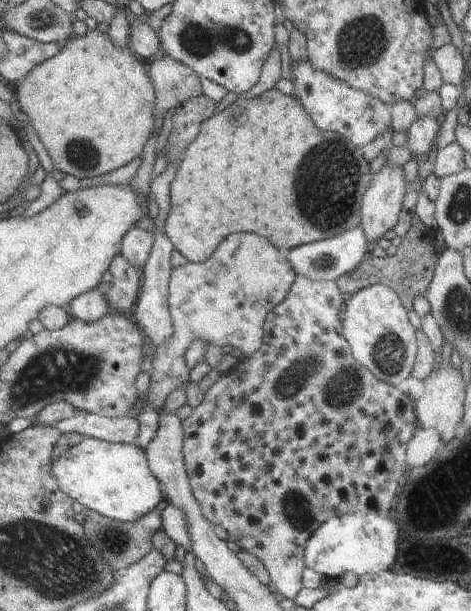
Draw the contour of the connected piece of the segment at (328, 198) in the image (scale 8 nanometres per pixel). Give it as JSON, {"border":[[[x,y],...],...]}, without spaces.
{"border":[[[275,87],[258,97],[237,99],[230,106],[227,106],[224,111],[204,120],[198,139],[186,150],[185,154],[183,164],[180,169],[176,170],[176,176],[170,186],[170,210],[165,221],[165,234],[174,244],[175,250],[190,261],[204,263],[209,260],[210,256],[214,254],[214,250],[220,246],[220,242],[226,236],[230,236],[232,232],[260,232],[260,236],[268,236],[268,240],[272,240],[272,244],[276,244],[278,249],[286,252],[309,243],[339,236],[361,224],[363,199],[372,181],[370,162],[364,160],[360,148],[356,147],[348,138],[331,131],[320,131],[316,128],[313,118],[308,115],[300,100],[280,92]]]}

